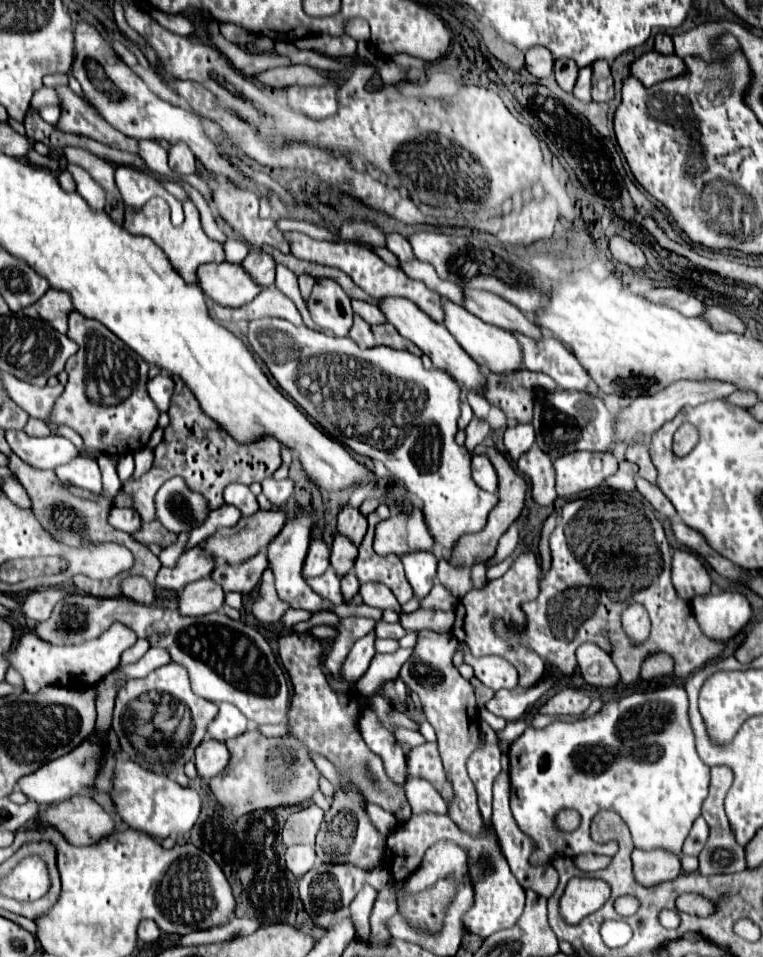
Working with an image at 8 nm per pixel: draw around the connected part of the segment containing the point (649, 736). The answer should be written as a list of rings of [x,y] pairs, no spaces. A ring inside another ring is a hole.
[[[671,684],[655,692],[637,692],[621,700],[609,700],[595,716],[577,722],[555,720],[541,730],[527,726],[509,748],[509,777],[513,816],[519,828],[537,842],[537,850],[531,854],[529,862],[539,866],[549,862],[555,854],[573,858],[585,852],[595,852],[589,826],[593,816],[601,810],[613,810],[625,820],[635,848],[663,848],[681,856],[683,840],[695,818],[701,814],[701,804],[709,790],[709,766],[703,764],[695,752],[695,736],[689,726],[687,708],[685,688],[681,684]],[[563,808],[573,808],[581,814],[581,824],[571,834],[553,828],[553,818]]]

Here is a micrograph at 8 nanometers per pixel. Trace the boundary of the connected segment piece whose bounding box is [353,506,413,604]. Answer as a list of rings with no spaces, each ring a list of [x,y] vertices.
[[[379,506],[377,510],[373,510],[367,520],[369,520],[369,528],[365,534],[365,540],[359,546],[359,556],[355,560],[355,576],[359,578],[361,584],[365,582],[381,582],[385,584],[395,598],[399,600],[399,604],[405,604],[411,600],[413,590],[405,578],[403,572],[403,564],[397,556],[377,556],[377,552],[373,550],[373,534],[375,534],[375,526],[389,518],[391,512],[387,506]]]

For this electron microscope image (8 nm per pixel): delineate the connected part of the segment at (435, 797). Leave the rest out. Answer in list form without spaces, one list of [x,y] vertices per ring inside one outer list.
[[[408,780],[405,783],[405,794],[413,814],[423,812],[447,814],[447,804],[427,780]]]

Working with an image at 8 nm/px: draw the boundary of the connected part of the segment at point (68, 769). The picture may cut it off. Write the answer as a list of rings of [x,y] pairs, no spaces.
[[[93,734],[89,740],[85,740],[81,746],[77,746],[73,752],[69,752],[53,762],[47,762],[45,766],[35,770],[33,774],[23,776],[19,780],[19,788],[29,800],[35,800],[37,804],[53,804],[53,802],[73,798],[75,794],[93,786],[93,782],[97,778],[101,756],[103,756],[103,746],[97,740],[97,736]]]

